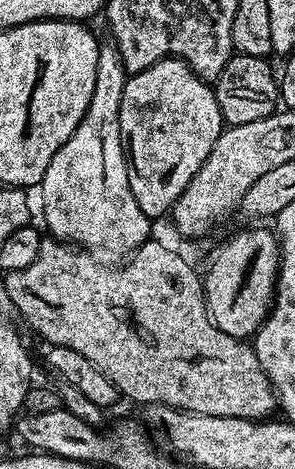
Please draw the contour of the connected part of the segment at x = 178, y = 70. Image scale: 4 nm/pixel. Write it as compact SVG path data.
M160 59L155 65L134 71L126 78L119 109L119 129L121 145L125 149L129 192L145 216L150 221L157 221L160 215L168 216L172 212L178 197L207 161L223 130L223 120L214 88L206 80L200 79L181 59Z

